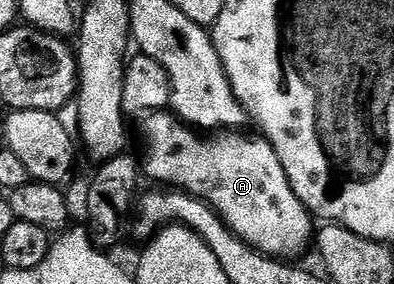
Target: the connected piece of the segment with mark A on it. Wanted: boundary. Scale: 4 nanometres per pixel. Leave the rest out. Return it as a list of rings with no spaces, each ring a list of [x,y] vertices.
[[[158,111],[148,114],[144,118],[145,124],[145,161],[143,157],[143,173],[150,177],[153,181],[158,181],[158,186],[172,187],[174,190],[182,193],[190,193],[192,197],[199,198],[204,201],[206,205],[210,205],[218,215],[221,217],[223,224],[230,229],[233,234],[239,239],[243,239],[243,243],[247,243],[252,249],[258,249],[260,253],[266,253],[269,257],[276,257],[278,259],[297,259],[297,256],[304,251],[305,248],[310,248],[311,242],[315,237],[315,221],[311,216],[305,204],[300,201],[295,195],[295,191],[291,187],[291,183],[287,179],[287,171],[283,171],[283,163],[279,163],[279,155],[275,155],[275,147],[272,143],[265,140],[264,136],[256,135],[257,137],[247,137],[244,133],[223,133],[218,137],[220,139],[213,139],[211,135],[202,135],[198,130],[188,126],[176,113],[172,111]]]

